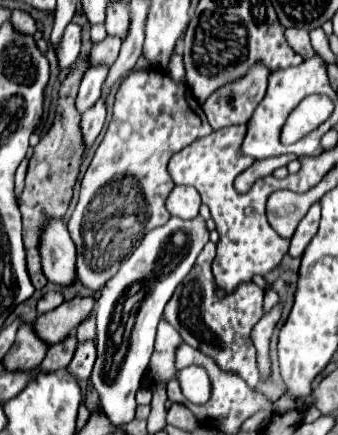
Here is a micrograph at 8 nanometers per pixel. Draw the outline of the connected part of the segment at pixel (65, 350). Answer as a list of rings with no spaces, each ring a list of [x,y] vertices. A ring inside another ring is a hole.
[[[69,336],[59,346],[51,346],[45,360],[41,362],[41,372],[59,372],[65,370],[73,358],[73,352],[77,348],[77,338]]]

